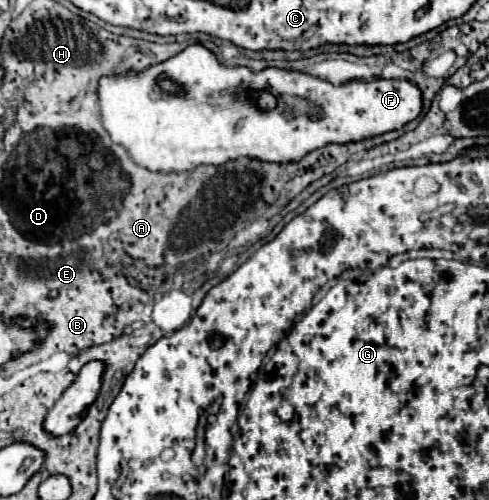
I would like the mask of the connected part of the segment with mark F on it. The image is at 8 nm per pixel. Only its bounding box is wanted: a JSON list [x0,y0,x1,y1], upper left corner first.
[97,44,423,172]

